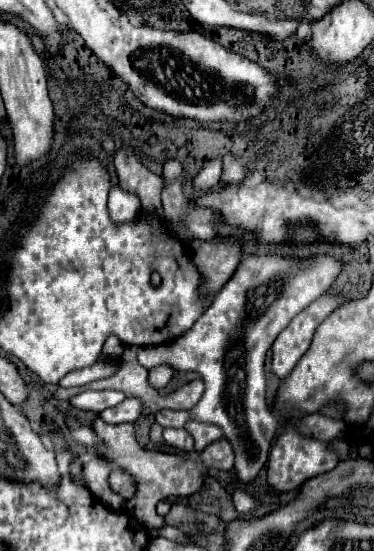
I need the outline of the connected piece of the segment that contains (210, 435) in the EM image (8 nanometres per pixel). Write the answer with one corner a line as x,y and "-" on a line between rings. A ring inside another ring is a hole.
188,422
186,430
192,434
194,438
194,450
200,452
204,450
208,444
216,442
222,438
222,432
218,426
210,426
210,424
200,424
200,422

